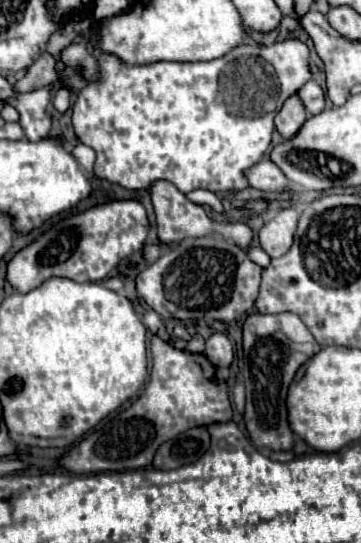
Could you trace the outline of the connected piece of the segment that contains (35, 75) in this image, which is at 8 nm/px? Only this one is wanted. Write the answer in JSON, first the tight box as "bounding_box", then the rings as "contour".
{"bounding_box":[16,53,62,93],"contour":[[[44,53],[34,65],[28,67],[28,73],[24,79],[16,81],[16,89],[20,93],[26,93],[26,91],[32,91],[32,89],[38,89],[38,87],[44,87],[48,83],[56,83],[60,81],[62,75],[58,73],[56,69],[56,59],[50,55],[50,53]]]}

